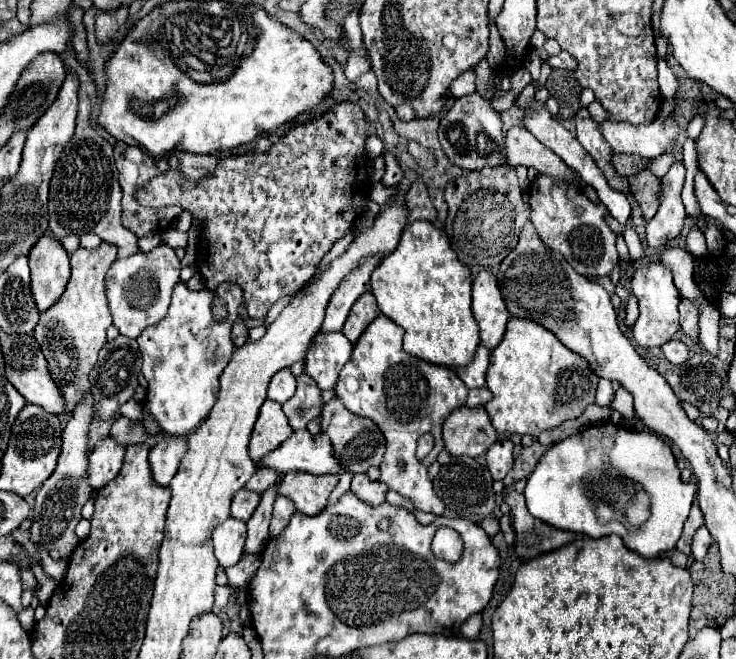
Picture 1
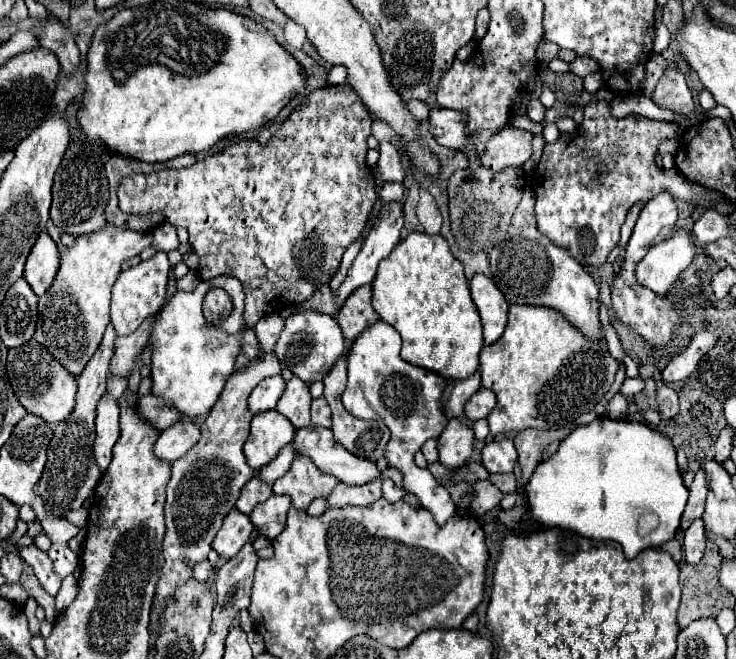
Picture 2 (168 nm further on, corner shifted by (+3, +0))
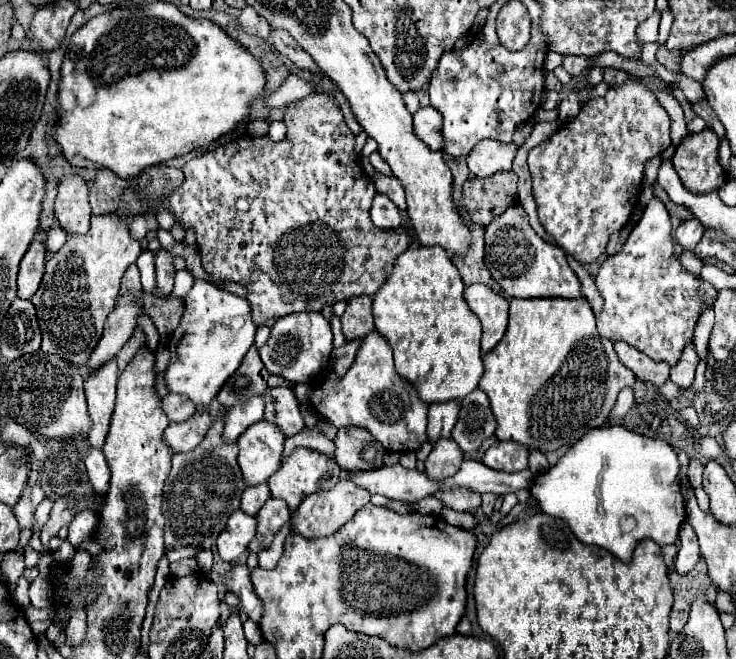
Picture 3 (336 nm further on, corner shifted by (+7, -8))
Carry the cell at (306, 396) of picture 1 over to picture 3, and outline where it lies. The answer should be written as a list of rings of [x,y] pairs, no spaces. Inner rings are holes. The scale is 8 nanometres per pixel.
[[[268,388],[268,392],[264,394],[264,402],[264,418],[276,424],[286,436],[294,436],[294,432],[300,432],[304,428],[298,400],[292,388]]]

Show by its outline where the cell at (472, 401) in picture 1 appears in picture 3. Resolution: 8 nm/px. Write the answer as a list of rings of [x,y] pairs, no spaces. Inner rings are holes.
[[[472,390],[460,402],[458,422],[452,430],[452,440],[462,448],[462,452],[476,452],[480,444],[494,436],[496,418],[490,410],[490,402],[482,390]]]

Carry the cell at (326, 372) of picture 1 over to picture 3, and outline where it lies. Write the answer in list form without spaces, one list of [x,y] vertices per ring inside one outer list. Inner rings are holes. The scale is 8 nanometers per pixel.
[[[302,312],[284,316],[270,328],[270,338],[258,350],[270,374],[282,376],[290,382],[312,382],[330,360],[332,330],[330,322],[320,312]]]

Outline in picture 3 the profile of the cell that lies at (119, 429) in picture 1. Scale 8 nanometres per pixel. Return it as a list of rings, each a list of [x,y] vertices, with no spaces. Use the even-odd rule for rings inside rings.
[[[168,394],[162,400],[162,408],[168,414],[170,422],[188,420],[196,412],[196,406],[192,404],[192,400],[188,400],[186,396],[180,396],[180,394]]]

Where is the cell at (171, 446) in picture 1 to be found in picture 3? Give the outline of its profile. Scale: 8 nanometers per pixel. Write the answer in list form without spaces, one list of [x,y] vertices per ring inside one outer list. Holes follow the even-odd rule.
[[[200,410],[184,422],[172,422],[164,432],[166,444],[174,452],[190,452],[202,442],[210,426],[212,426],[212,418],[208,410]]]

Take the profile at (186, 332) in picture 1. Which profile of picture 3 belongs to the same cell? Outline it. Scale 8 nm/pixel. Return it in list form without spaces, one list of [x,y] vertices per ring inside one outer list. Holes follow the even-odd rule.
[[[196,280],[190,294],[184,298],[184,314],[180,326],[170,338],[170,364],[166,368],[168,390],[188,396],[198,410],[206,408],[226,382],[236,372],[244,354],[254,344],[256,324],[252,322],[250,302],[232,292],[226,292],[206,280]]]

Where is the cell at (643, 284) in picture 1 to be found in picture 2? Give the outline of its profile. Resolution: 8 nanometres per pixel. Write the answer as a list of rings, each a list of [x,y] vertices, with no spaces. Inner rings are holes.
[[[678,230],[672,238],[648,250],[636,268],[636,280],[658,296],[668,296],[678,276],[692,262],[694,248],[692,232]]]

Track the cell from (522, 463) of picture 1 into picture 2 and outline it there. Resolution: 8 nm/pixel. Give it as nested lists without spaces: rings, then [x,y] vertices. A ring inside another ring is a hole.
[[[490,474],[490,482],[500,488],[502,492],[516,492],[516,476],[510,474]]]

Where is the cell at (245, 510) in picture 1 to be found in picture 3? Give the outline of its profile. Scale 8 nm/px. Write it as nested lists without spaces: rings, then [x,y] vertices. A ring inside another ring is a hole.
[[[268,484],[248,486],[248,488],[242,492],[242,504],[240,504],[240,508],[242,508],[246,514],[256,516],[258,510],[264,506],[264,502],[266,502],[268,498],[270,498],[270,488],[268,488]]]

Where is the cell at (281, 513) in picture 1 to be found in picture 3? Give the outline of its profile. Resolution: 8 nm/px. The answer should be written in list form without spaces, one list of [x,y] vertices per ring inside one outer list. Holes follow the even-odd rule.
[[[270,498],[258,512],[256,520],[258,520],[258,532],[254,536],[254,540],[250,542],[250,552],[260,552],[264,548],[268,548],[276,536],[276,532],[290,520],[290,508],[284,500],[276,500]]]

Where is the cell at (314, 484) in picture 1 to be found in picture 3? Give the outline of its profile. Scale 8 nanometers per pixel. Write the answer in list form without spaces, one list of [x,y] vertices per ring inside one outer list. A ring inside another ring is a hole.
[[[296,448],[288,458],[282,460],[280,470],[272,478],[268,478],[268,486],[272,498],[282,498],[290,510],[296,510],[300,506],[300,500],[304,500],[304,496],[320,490],[330,490],[336,486],[338,480],[340,480],[340,466],[336,464],[334,456],[326,456],[322,452],[308,448]]]

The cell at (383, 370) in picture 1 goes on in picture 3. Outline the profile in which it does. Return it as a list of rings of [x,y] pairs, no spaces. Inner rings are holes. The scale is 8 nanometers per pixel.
[[[374,330],[364,340],[352,368],[338,378],[328,366],[312,383],[312,404],[316,412],[336,428],[360,426],[366,428],[386,450],[412,452],[426,442],[426,412],[428,404],[418,400],[418,410],[412,410],[412,384],[402,380],[394,370],[390,344]]]

